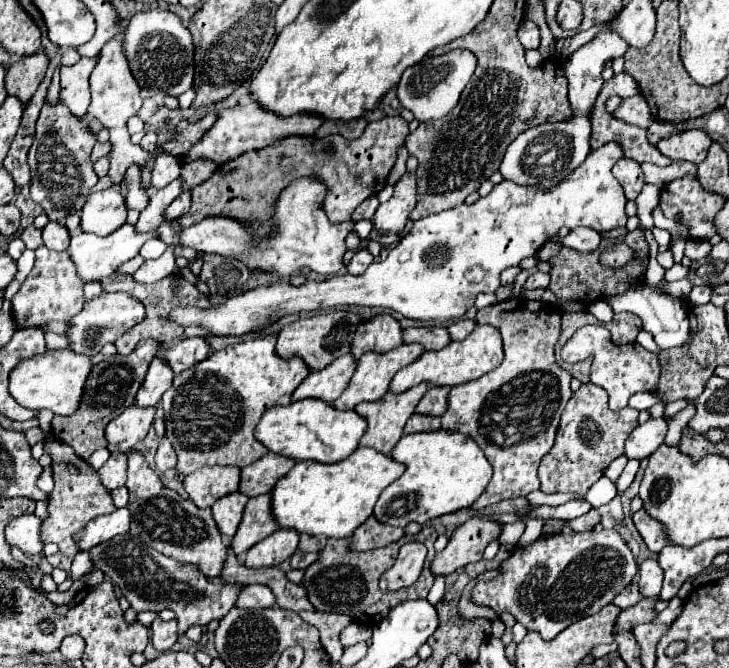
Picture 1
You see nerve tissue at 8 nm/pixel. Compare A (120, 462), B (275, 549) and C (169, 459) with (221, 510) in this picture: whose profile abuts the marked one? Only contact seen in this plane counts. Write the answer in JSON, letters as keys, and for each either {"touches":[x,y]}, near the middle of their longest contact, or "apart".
{"A":"apart","B":"apart","C":"apart"}

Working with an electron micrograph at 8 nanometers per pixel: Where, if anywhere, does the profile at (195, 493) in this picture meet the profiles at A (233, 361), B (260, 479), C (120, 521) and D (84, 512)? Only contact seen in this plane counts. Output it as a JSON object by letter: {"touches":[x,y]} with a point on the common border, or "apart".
{"A":{"touches":[213,466]},"B":{"touches":[239,479]},"C":"apart","D":"apart"}

